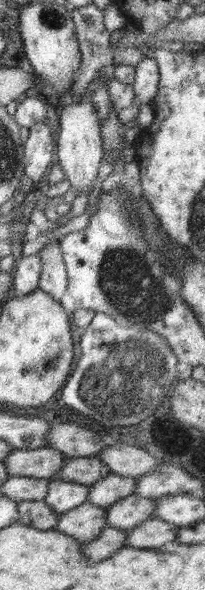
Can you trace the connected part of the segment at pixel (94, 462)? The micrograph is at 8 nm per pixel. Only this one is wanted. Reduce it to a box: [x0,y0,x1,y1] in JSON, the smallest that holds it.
[56,456,108,486]

